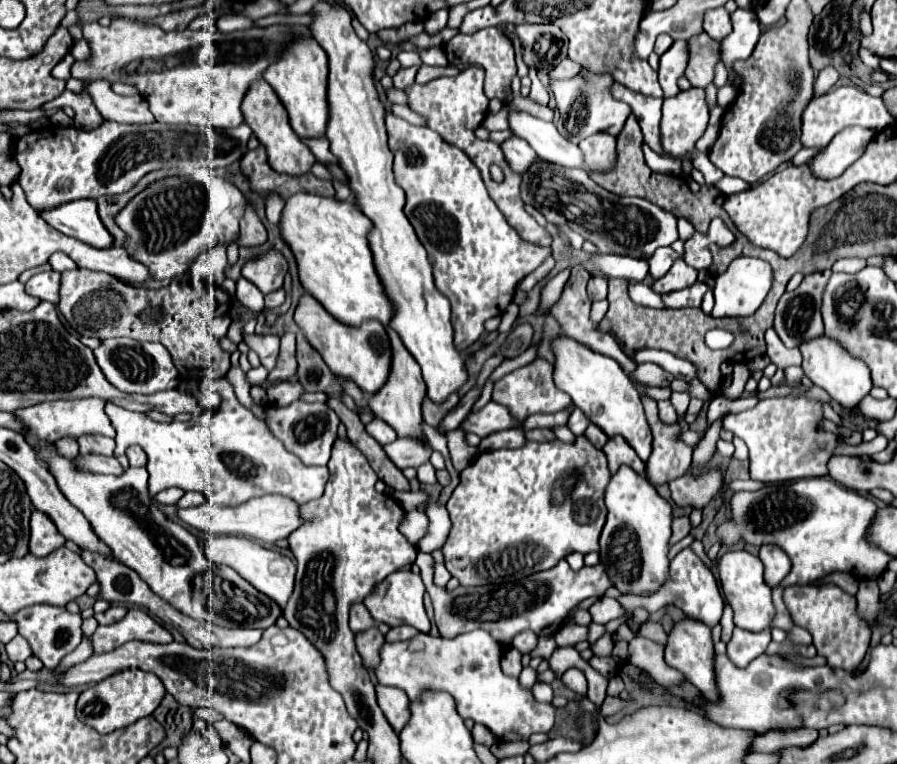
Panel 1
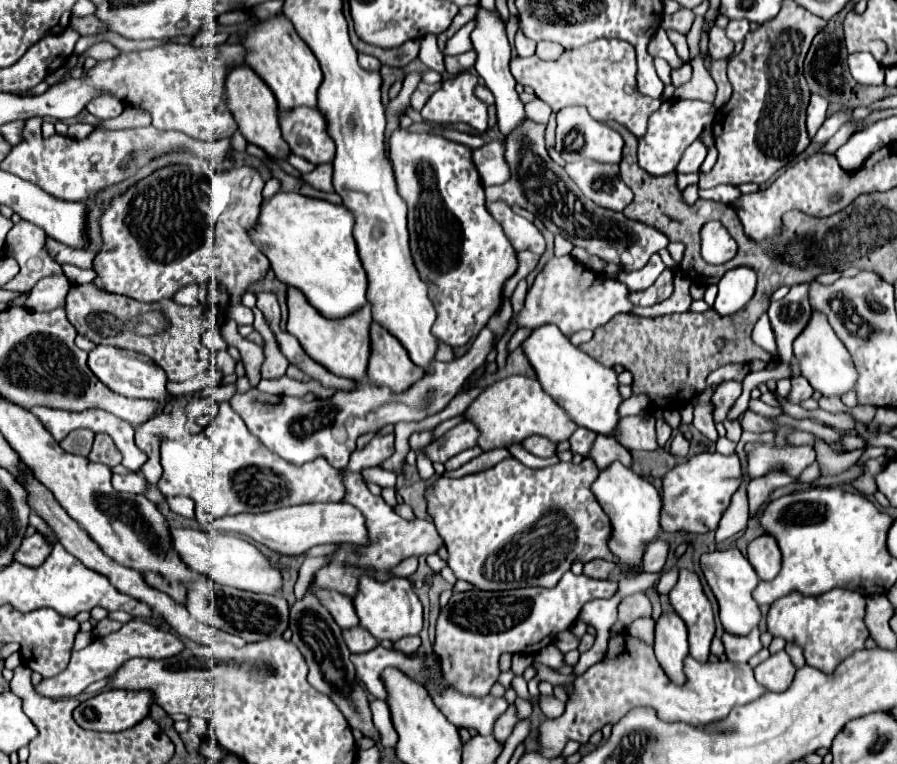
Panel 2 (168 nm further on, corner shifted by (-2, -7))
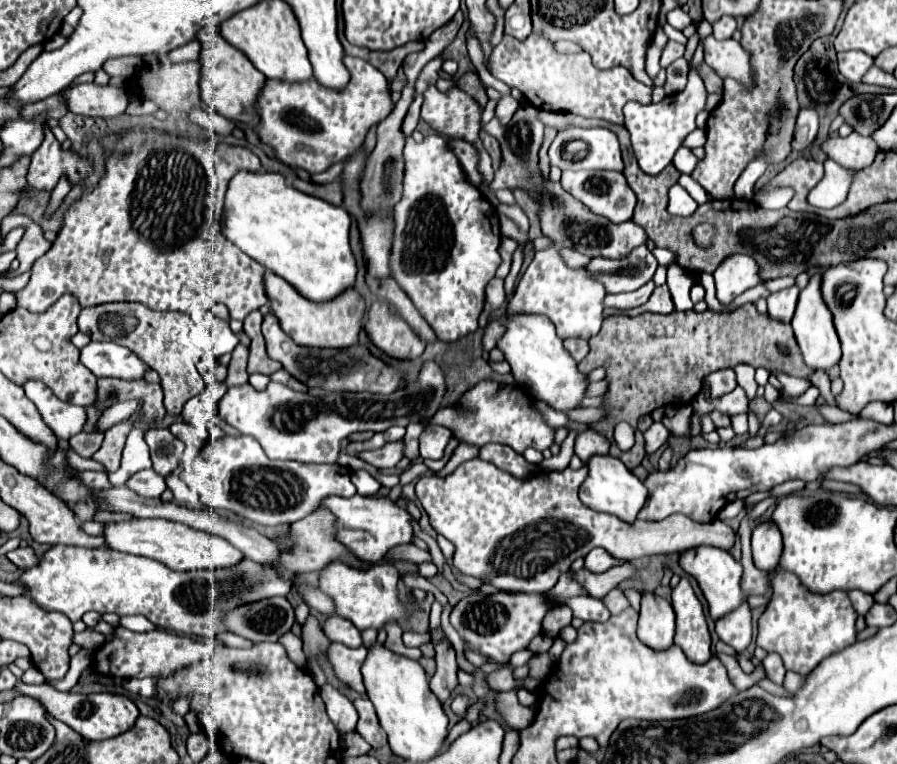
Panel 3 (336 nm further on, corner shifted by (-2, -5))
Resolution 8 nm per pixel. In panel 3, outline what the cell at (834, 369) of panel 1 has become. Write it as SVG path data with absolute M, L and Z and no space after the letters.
M815 274L809 280L807 288L803 288L799 294L799 302L797 302L797 310L795 310L795 318L791 320L791 326L793 326L793 332L795 332L795 338L797 338L797 344L799 344L799 350L803 354L805 364L813 370L827 372L841 360L841 344L839 344L839 336L833 328L831 312L821 298L819 286L821 286L821 276Z

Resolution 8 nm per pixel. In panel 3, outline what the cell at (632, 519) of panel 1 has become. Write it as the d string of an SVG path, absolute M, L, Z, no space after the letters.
M595 456L591 458L591 462L587 462L587 468L589 468L589 476L579 490L581 502L593 510L615 514L623 522L633 524L637 520L639 510L647 502L647 488L643 486L643 482L633 472L629 472L619 458L613 456Z

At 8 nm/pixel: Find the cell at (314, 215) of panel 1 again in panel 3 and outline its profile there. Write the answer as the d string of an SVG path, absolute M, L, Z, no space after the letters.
M239 172L229 182L225 210L221 218L221 230L235 246L239 246L245 254L257 260L261 266L279 274L287 282L291 282L299 294L303 294L311 302L329 302L339 294L355 286L357 278L357 262L349 244L349 226L351 218L343 206L333 206L321 198L307 196L285 182L281 174L247 174Z

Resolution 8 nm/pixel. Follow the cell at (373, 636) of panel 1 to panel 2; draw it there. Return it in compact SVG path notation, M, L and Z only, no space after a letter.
M355 626L355 628L349 628L349 630L343 630L343 640L347 640L347 648L353 652L353 654L361 654L361 652L367 652L367 650L373 650L379 642L361 626Z

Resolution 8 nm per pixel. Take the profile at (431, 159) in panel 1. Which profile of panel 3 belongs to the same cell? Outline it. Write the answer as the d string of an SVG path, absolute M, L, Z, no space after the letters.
M439 134L425 136L423 142L415 142L411 136L405 140L403 148L405 176L403 176L403 196L395 204L395 242L391 252L391 272L393 280L409 294L417 310L435 330L437 338L443 342L455 342L479 328L477 320L485 306L485 286L495 278L495 270L501 264L501 228L499 216L493 204L483 196L483 192L473 186L449 146L449 140Z

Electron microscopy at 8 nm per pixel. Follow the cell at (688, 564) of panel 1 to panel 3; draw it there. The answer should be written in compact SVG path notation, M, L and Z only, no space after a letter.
M681 578L681 582L673 588L673 610L677 614L675 644L681 646L687 658L695 664L707 662L711 658L711 636L703 606L687 578Z

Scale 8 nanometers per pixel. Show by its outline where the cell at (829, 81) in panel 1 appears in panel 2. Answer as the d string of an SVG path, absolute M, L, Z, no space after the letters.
M819 94L811 96L809 108L807 108L807 134L809 134L809 138L815 136L815 132L821 128L823 120L827 118L827 108L829 108L829 102L823 96L819 96Z

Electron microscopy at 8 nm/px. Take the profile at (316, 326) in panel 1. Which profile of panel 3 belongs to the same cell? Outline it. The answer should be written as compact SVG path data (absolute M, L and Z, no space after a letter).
M267 272L267 298L271 300L271 308L279 318L283 332L291 336L295 344L307 348L349 348L359 344L365 316L365 300L355 288L347 290L347 294L343 294L341 298L335 298L335 302L315 304L303 298L287 280Z

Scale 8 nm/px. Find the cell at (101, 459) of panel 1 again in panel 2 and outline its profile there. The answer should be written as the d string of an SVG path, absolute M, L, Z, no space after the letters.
M115 474L113 476L113 488L119 492L129 492L129 494L145 494L149 484L145 482L145 476L141 474Z

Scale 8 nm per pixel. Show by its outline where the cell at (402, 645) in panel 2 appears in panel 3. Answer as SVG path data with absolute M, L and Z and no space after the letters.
M403 632L405 646L421 646L429 640L429 634L417 634L417 632Z

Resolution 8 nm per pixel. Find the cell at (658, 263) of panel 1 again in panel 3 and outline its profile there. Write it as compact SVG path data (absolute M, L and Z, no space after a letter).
M639 246L631 252L631 258L623 258L623 262L593 258L587 270L591 270L595 278L599 278L599 282L607 286L609 294L633 292L653 278L657 270L657 260L647 250L647 246Z

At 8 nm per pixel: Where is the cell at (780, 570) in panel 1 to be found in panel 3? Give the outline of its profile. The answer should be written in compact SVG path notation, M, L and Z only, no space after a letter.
M769 520L753 528L751 548L753 548L753 562L759 570L769 572L779 564L783 552L783 538L775 522Z

